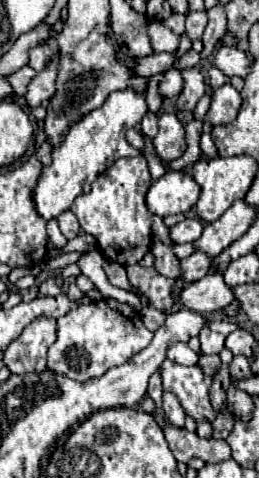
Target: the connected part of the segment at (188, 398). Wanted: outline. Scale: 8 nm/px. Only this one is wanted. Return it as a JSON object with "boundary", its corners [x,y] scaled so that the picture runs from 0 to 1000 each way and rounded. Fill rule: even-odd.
{"boundary":[[[637,755],[622,764],[622,797],[629,818],[653,818],[691,831],[714,864],[745,872],[761,885],[799,877],[807,885],[830,881],[838,860],[807,835],[807,810],[822,789],[792,785],[768,764],[683,764],[668,755]]]}

